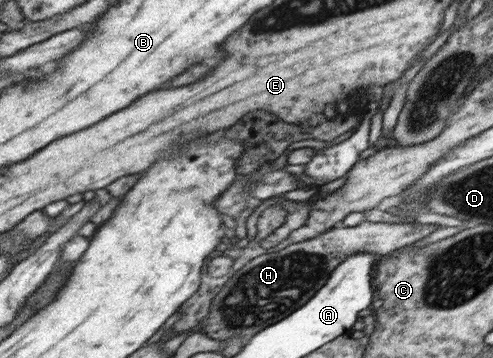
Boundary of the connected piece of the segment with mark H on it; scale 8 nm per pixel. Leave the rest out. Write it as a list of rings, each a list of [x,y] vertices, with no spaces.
[[[360,222],[358,225],[354,227],[344,227],[343,225],[340,227],[338,225],[332,227],[330,230],[323,231],[322,234],[315,235],[314,238],[310,238],[304,240],[303,242],[291,243],[286,247],[283,247],[279,251],[268,250],[265,254],[258,255],[257,257],[247,261],[240,269],[237,269],[235,272],[232,272],[232,275],[226,280],[226,283],[218,290],[218,293],[212,298],[211,310],[208,312],[208,317],[206,318],[206,323],[203,324],[201,328],[203,334],[206,337],[209,337],[213,340],[228,340],[232,337],[242,337],[243,339],[251,338],[255,333],[262,331],[265,327],[271,326],[272,324],[278,322],[290,315],[293,311],[298,310],[298,307],[302,307],[303,303],[306,303],[310,298],[314,297],[315,293],[320,289],[320,286],[324,285],[324,282],[331,275],[331,271],[335,269],[336,266],[339,265],[340,262],[343,261],[347,255],[356,253],[356,252],[372,252],[373,254],[378,254],[384,256],[389,252],[394,252],[398,248],[402,248],[404,246],[409,246],[410,243],[414,243],[414,241],[418,241],[422,239],[422,237],[432,233],[436,228],[440,227],[436,224],[419,224],[417,222],[413,223],[383,223],[383,222]]]

